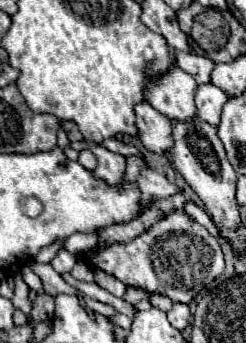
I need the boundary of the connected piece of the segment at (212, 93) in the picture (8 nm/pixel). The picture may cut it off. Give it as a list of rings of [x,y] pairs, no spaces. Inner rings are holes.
[[[205,84],[199,86],[195,92],[195,106],[197,106],[197,116],[205,122],[209,122],[211,126],[219,126],[219,118],[221,118],[221,108],[227,102],[227,94],[223,90],[219,90],[213,84]]]

